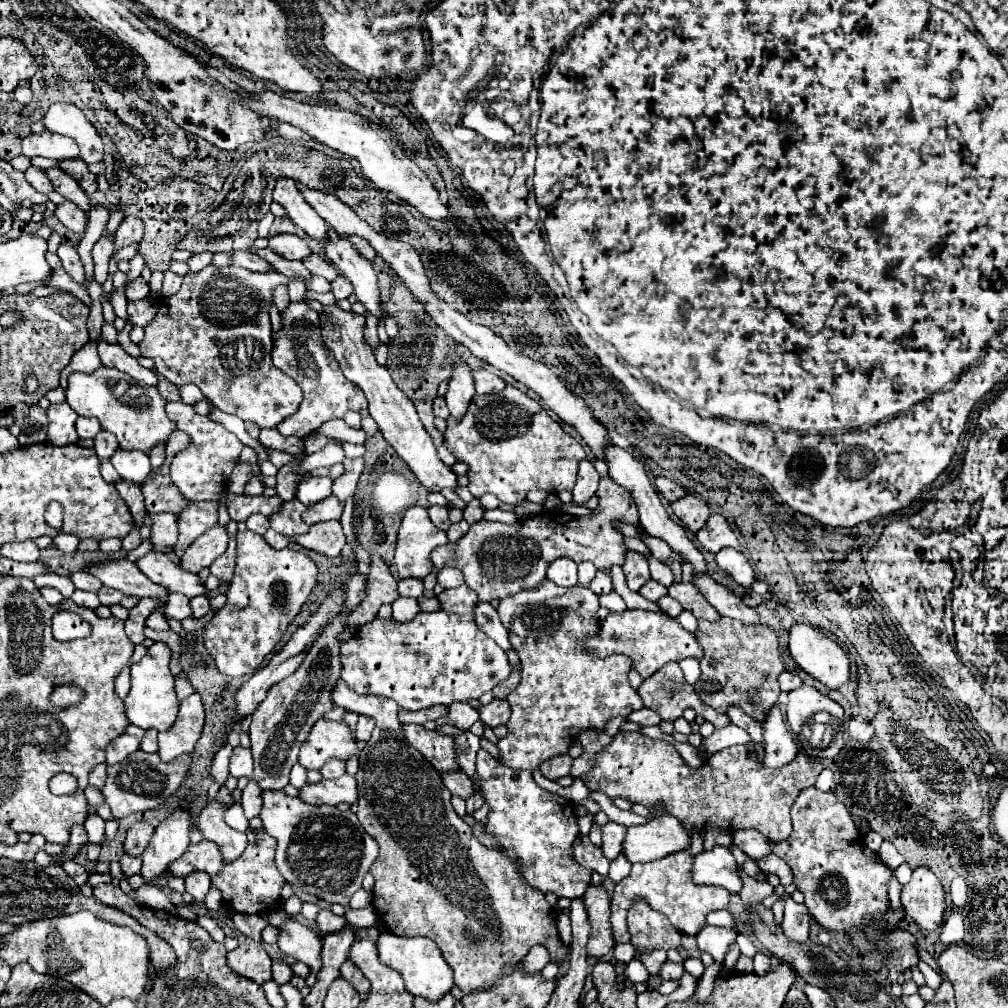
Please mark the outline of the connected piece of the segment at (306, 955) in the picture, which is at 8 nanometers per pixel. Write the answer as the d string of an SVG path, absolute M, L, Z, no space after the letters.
M288 920L280 926L280 938L278 948L294 958L304 962L310 968L310 974L306 978L308 986L314 986L316 976L320 972L320 950L322 950L322 936L314 932L312 928L300 924L298 920Z

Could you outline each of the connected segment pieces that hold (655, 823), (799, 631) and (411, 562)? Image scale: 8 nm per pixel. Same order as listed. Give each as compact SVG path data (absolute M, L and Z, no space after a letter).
M672 816L650 818L646 824L630 826L622 852L630 862L652 862L672 852L688 850L690 836Z
M810 624L790 630L788 650L796 664L828 688L840 688L850 680L850 658L832 638L822 636Z
M412 506L404 512L398 546L396 546L396 568L400 578L424 578L432 570L430 552L436 546L446 544L446 532L432 526L428 510L422 506Z

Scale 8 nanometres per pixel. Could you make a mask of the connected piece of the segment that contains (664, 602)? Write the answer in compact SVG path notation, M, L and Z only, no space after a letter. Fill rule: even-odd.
M664 596L662 600L660 600L660 604L658 604L670 618L678 618L680 616L680 612L682 612L682 606L674 600L674 598L670 598L670 596Z

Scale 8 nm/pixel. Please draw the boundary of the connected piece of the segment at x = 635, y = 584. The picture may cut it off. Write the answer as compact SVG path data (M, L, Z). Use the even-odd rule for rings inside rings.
M628 550L624 554L624 564L622 570L626 574L626 582L630 590L640 590L640 586L644 586L644 582L650 580L650 570L648 570L648 562L640 552Z

